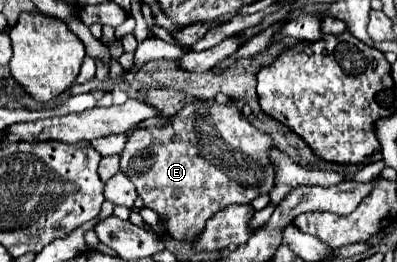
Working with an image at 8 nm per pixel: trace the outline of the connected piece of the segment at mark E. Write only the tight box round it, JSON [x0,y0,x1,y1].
[121,100,275,240]

